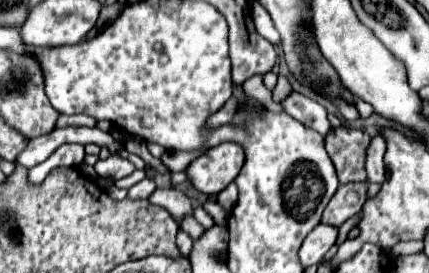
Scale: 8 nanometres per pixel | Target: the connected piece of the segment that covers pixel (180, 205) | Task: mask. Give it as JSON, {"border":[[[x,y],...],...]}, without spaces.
{"border":[[[168,187],[168,189],[156,189],[150,199],[148,199],[152,205],[160,205],[164,207],[176,221],[180,221],[180,217],[192,213],[192,205],[190,205],[190,199],[186,197],[186,193],[174,189],[174,187]]]}

